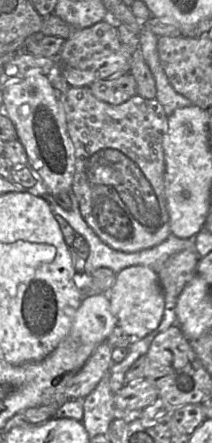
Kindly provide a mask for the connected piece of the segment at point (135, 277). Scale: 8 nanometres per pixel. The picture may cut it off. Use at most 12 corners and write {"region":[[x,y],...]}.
{"region":[[145,265],[119,271],[108,292],[133,339],[163,318],[164,292]]}

